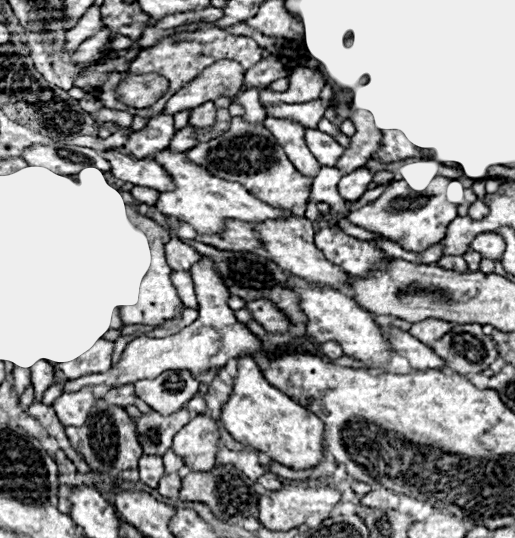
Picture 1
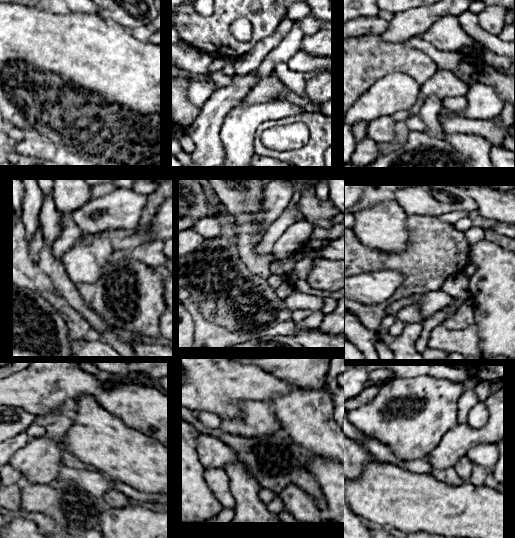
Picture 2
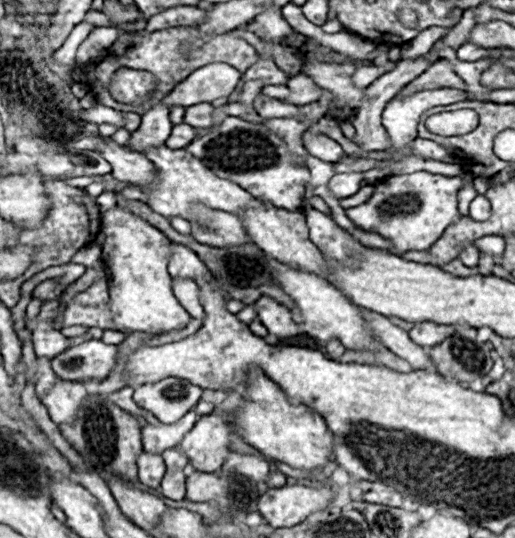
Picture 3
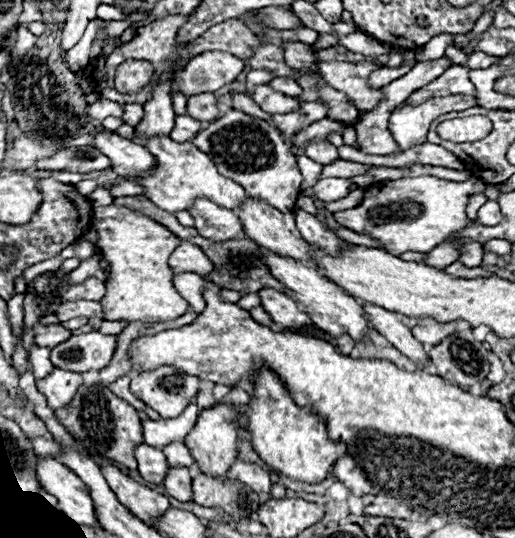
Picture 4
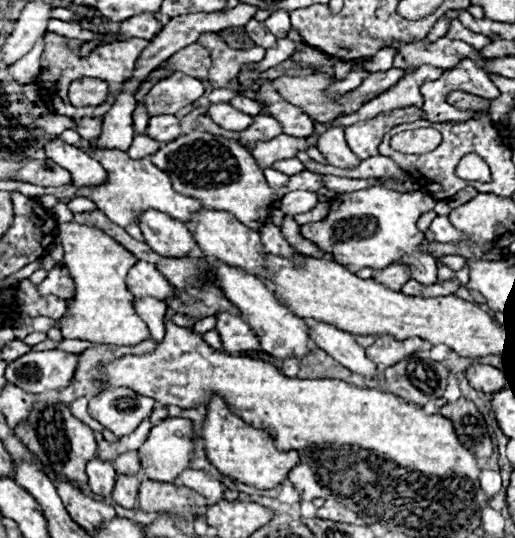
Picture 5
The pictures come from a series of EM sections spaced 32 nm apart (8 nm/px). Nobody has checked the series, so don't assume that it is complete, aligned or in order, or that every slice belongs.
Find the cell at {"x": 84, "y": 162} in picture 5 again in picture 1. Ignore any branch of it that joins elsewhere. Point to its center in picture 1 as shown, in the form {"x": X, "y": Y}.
{"x": 142, "y": 173}

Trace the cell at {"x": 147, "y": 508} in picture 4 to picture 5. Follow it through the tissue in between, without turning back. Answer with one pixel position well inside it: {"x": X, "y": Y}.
{"x": 91, "y": 514}

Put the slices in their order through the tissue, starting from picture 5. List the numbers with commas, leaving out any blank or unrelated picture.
5, 4, 3, 2, 1

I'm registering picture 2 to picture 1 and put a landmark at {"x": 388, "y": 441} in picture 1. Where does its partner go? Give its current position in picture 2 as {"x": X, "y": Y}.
{"x": 45, "y": 82}

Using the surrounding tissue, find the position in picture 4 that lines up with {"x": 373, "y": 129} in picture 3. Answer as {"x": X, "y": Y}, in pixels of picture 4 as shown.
{"x": 376, "y": 133}

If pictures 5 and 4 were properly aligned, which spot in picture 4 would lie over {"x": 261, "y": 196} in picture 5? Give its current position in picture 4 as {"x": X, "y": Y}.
{"x": 292, "y": 183}

